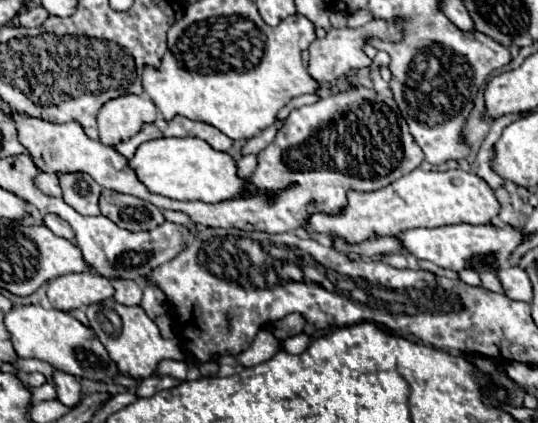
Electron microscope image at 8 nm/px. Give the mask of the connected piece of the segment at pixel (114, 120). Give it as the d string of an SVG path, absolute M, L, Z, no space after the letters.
M126 94L114 98L98 112L100 142L106 146L116 146L118 142L130 140L134 134L138 134L142 124L154 122L156 118L158 110L146 94Z

